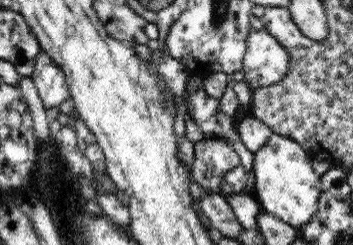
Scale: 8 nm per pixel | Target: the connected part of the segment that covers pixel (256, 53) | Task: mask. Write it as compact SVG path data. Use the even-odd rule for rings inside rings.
M251 30L247 36L247 49L243 58L244 80L251 81L253 88L271 87L279 83L287 75L292 65L291 56L288 51L267 30ZM251 73L259 75L257 79L249 77Z

